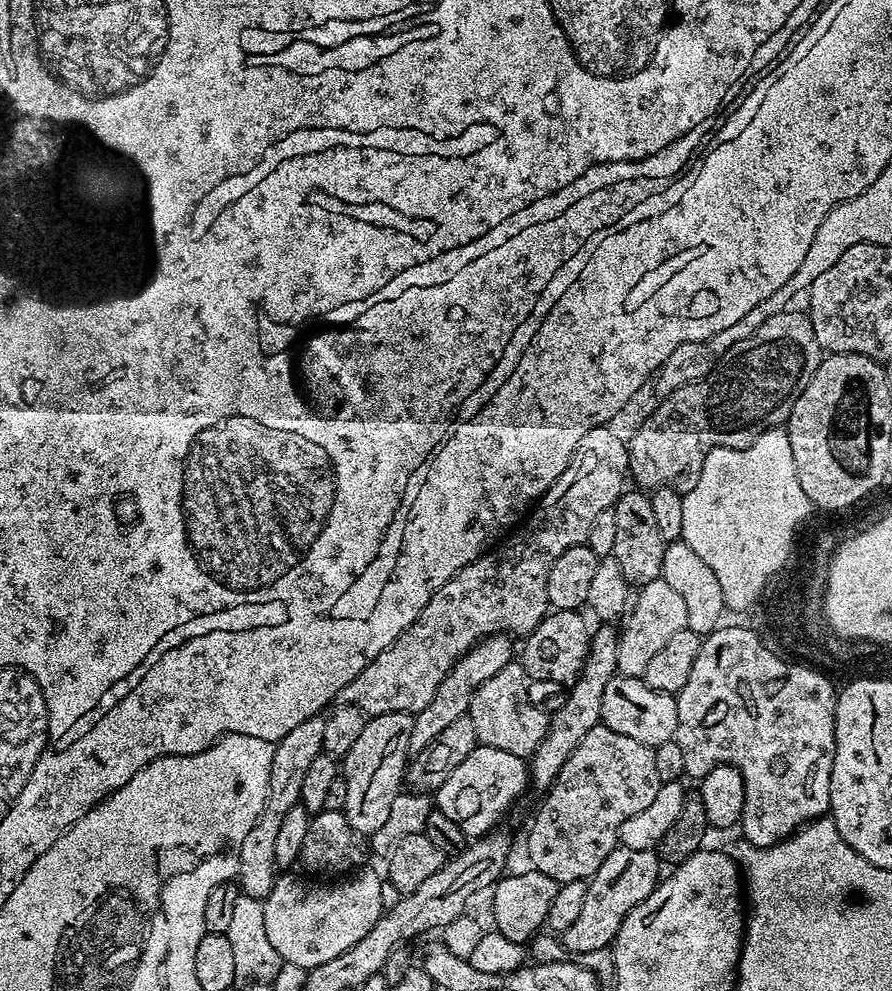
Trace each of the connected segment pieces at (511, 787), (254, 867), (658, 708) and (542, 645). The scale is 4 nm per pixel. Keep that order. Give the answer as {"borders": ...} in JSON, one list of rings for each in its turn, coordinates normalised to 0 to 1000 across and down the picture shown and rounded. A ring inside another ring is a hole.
{"borders":[[[[536,753],[508,777],[504,785],[500,785],[500,789],[496,789],[496,793],[489,796],[487,800],[488,814],[496,821],[500,821],[500,825],[509,825],[509,829],[513,829],[513,834],[518,834],[518,838],[526,846],[537,846],[553,839],[559,832],[556,830],[559,829],[561,822],[586,801],[587,794],[593,794],[593,791],[594,775],[589,764],[577,763],[567,757]]],[[[355,720],[330,733],[330,737],[325,737],[325,741],[321,741],[315,747],[308,748],[296,816],[285,834],[280,834],[280,842],[271,846],[271,858],[267,862],[267,895],[272,903],[286,908],[296,908],[309,892],[312,877],[307,866],[307,846],[312,846],[312,837],[316,835],[321,817],[336,810],[339,785],[343,785],[343,777],[348,777],[348,769],[361,762],[362,736],[363,723]]],[[[687,682],[684,688],[679,688],[679,697],[675,700],[675,730],[684,737],[693,741],[702,741],[702,745],[711,745],[711,749],[720,749],[725,755],[737,755],[742,749],[754,746],[760,733],[760,712],[757,701],[752,698],[739,698],[729,692],[716,682]]],[[[619,616],[610,623],[605,631],[586,643],[587,655],[582,655],[581,669],[587,674],[587,680],[593,687],[611,686],[614,690],[632,690],[637,692],[649,683],[655,675],[655,669],[664,653],[664,638],[657,627],[650,623],[651,619],[646,616]]]]}

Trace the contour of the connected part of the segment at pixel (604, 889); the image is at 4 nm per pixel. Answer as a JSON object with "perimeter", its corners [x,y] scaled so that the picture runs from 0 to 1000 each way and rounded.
{"perimeter":[[[698,854],[691,855],[679,866],[679,870],[675,870],[675,874],[668,879],[668,883],[663,885],[657,898],[657,911],[654,912],[651,922],[647,929],[643,930],[643,934],[639,934],[639,938],[630,941],[630,952],[633,958],[638,962],[647,961],[647,963],[654,963],[682,957],[689,950],[702,922],[706,922],[706,918],[711,918],[711,914],[715,914],[734,898],[742,884],[740,876],[742,877],[742,869],[732,857],[709,858]]]}

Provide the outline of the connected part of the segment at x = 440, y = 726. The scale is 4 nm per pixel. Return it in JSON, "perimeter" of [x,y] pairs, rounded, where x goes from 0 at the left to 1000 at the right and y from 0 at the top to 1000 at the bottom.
{"perimeter":[[[565,640],[543,643],[507,673],[500,684],[496,684],[496,690],[491,692],[491,700],[487,700],[484,707],[478,711],[478,716],[464,721],[464,737],[460,741],[459,760],[472,759],[478,753],[487,750],[496,741],[496,737],[500,737],[500,733],[506,733],[507,730],[513,729],[513,725],[525,720],[525,713],[538,690],[554,684],[554,680],[558,680],[558,676],[563,676],[563,672],[567,672],[575,665],[576,654],[574,658],[574,650],[570,646],[573,645]]]}

